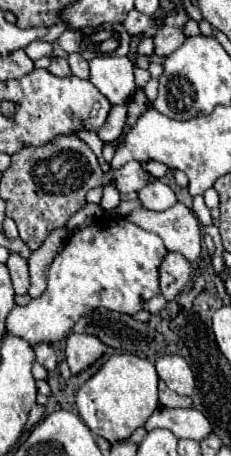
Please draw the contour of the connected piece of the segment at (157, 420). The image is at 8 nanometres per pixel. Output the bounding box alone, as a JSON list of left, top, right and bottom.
[145,406,211,440]

